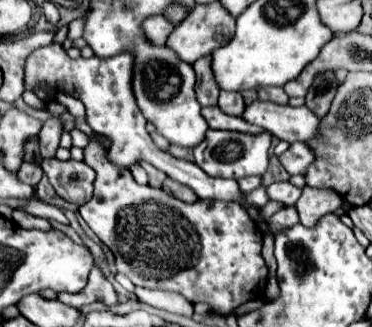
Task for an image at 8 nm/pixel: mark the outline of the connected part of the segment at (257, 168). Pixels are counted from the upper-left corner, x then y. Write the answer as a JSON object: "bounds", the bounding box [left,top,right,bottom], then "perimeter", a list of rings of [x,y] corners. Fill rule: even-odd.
{"bounds":[193,129,271,179],"perimeter":[[[209,129],[203,143],[193,149],[195,163],[213,177],[241,179],[249,175],[263,175],[267,171],[267,151],[271,145],[271,133],[263,131],[259,135],[239,133],[239,131],[215,131]]]}

